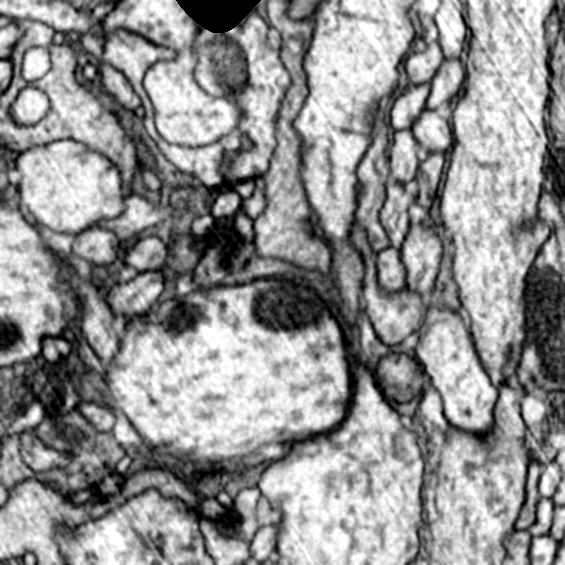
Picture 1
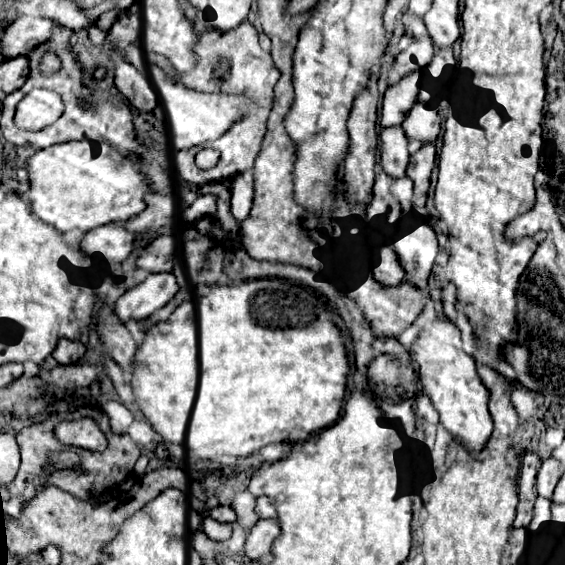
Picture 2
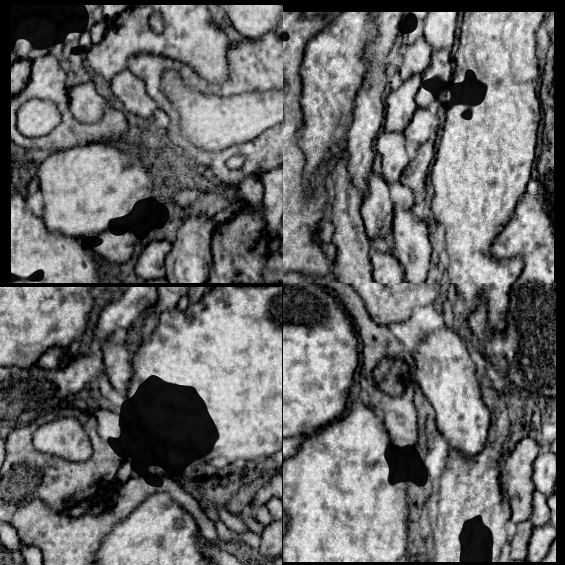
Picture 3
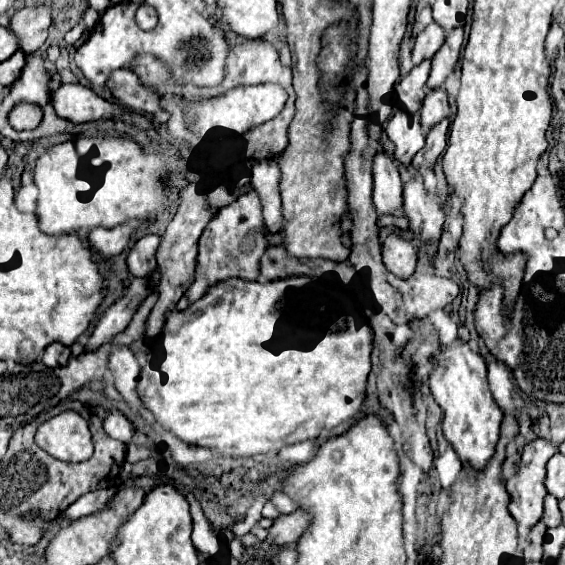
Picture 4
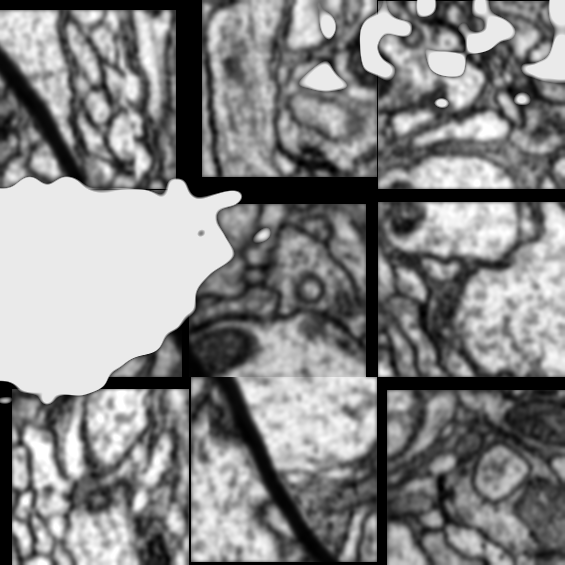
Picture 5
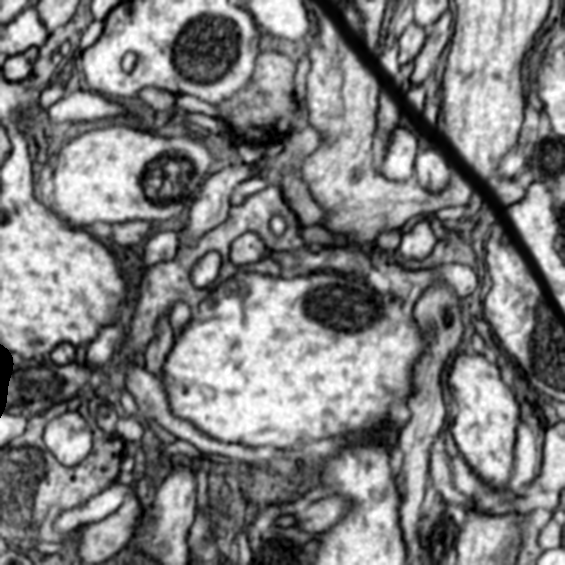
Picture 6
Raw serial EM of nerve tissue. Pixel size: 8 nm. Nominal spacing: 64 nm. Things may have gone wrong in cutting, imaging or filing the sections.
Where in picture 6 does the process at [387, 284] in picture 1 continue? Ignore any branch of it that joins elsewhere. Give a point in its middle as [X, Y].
[419, 242]

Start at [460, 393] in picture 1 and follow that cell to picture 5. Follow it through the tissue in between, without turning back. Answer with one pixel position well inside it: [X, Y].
[115, 419]

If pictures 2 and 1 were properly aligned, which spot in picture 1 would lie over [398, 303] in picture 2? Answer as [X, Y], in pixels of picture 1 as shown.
[406, 303]

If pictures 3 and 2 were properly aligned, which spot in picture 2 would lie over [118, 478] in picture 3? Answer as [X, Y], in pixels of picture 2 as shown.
[136, 473]

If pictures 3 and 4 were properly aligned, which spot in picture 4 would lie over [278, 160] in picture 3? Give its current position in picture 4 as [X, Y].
[267, 155]

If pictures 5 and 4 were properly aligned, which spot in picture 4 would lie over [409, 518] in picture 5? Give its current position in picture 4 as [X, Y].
[151, 482]

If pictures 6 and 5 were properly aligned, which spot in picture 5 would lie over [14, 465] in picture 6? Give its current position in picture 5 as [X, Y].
[553, 501]

